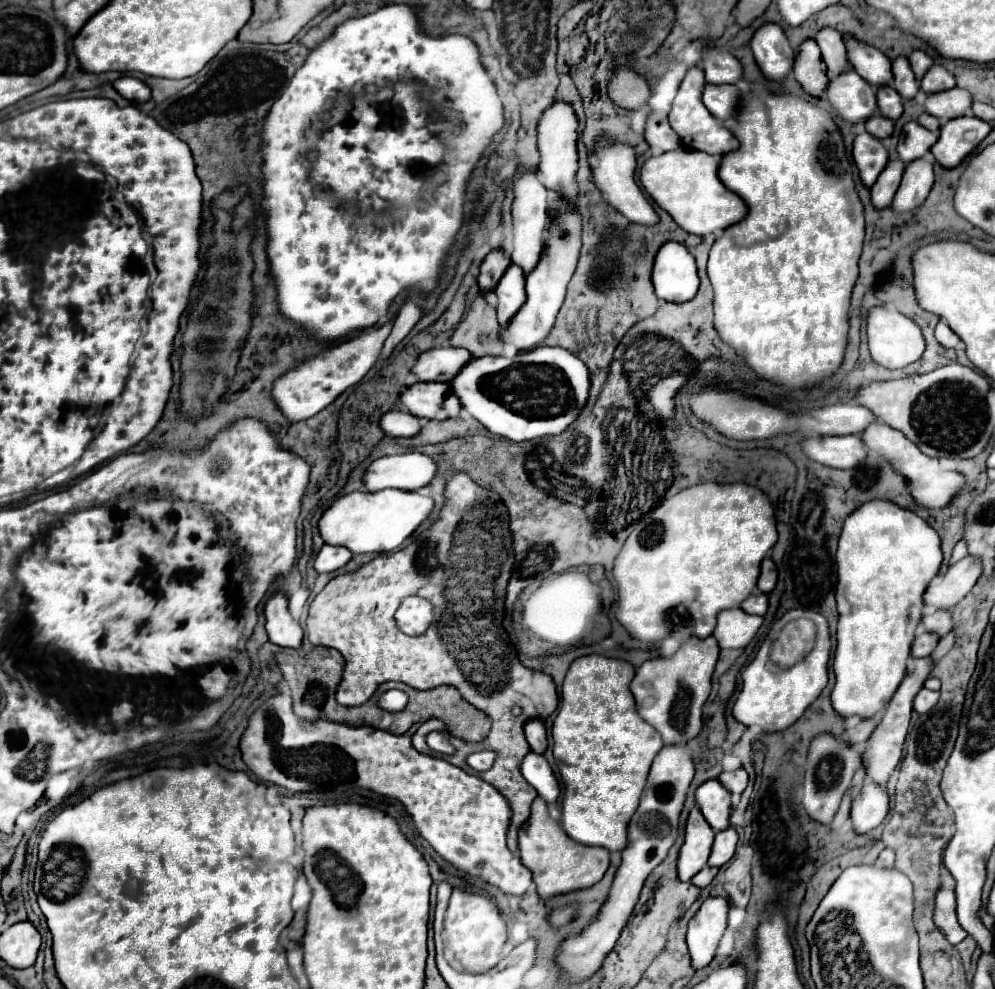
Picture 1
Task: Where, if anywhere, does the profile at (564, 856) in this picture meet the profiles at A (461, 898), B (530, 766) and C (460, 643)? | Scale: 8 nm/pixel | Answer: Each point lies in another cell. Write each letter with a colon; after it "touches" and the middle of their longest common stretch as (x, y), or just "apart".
A: apart
B: touches (542, 798)
C: touches (521, 826)

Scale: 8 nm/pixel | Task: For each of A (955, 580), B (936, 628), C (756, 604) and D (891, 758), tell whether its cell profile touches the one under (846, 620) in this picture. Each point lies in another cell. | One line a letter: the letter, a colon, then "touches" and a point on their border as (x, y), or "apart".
A: touches (922, 598)
B: touches (920, 619)
C: apart
D: touches (895, 690)

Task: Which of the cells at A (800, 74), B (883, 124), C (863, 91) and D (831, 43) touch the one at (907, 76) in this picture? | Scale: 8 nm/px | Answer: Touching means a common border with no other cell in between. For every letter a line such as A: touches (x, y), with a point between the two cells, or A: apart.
A: apart
B: apart
C: apart
D: apart

